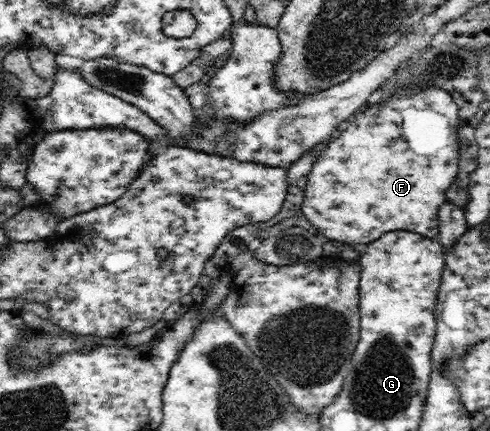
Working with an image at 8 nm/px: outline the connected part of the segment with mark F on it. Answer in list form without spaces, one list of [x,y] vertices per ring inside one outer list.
[[[440,87],[414,89],[414,95],[411,89],[408,89],[408,91],[398,89],[394,95],[383,100],[379,99],[380,95],[380,90],[374,92],[372,99],[344,123],[340,128],[340,135],[326,142],[313,161],[312,169],[307,177],[307,183],[304,185],[304,201],[301,211],[308,218],[308,222],[316,228],[317,233],[321,233],[323,240],[327,238],[350,245],[355,243],[366,243],[368,245],[385,233],[396,230],[413,231],[427,238],[438,239],[438,212],[442,204],[447,201],[446,191],[448,191],[450,183],[457,178],[458,163],[460,163],[458,153],[460,151],[460,142],[458,141],[459,105],[448,91],[444,91]]]

